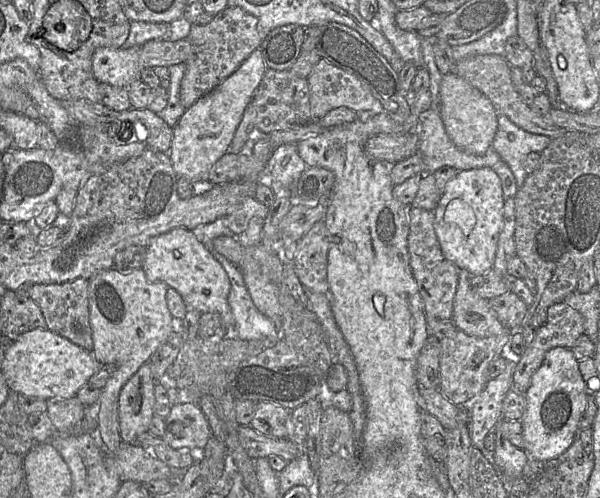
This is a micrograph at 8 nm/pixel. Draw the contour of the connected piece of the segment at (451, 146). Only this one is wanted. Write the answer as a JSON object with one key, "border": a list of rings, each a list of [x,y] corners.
{"border":[[[422,39],[421,50],[425,67],[430,75],[429,91],[432,99],[431,107],[419,115],[419,154],[422,156],[424,162],[424,173],[434,173],[444,166],[452,167],[457,171],[490,167],[496,172],[501,180],[504,198],[514,198],[518,190],[515,177],[507,163],[500,157],[493,147],[489,148],[483,155],[470,154],[457,147],[447,135],[441,118],[440,85],[443,75],[440,73],[435,63],[433,39]]]}

